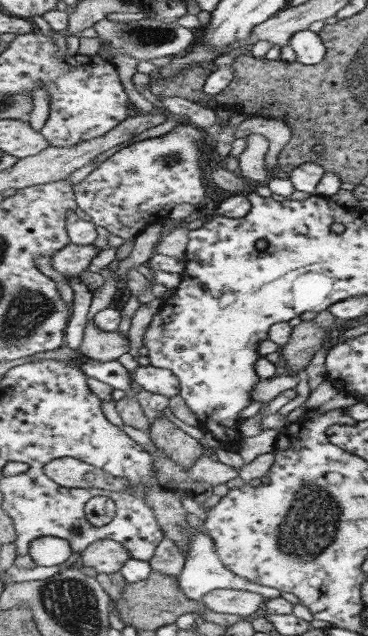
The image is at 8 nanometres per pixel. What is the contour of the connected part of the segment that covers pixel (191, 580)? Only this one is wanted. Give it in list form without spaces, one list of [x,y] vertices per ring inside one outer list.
[[[190,527],[183,529],[185,529],[190,536],[194,537],[189,559],[187,559],[183,575],[180,577],[182,587],[185,587],[186,593],[190,596],[191,600],[202,600],[207,593],[219,588],[255,591],[261,595],[267,596],[269,599],[281,597],[280,589],[255,583],[235,573],[231,568],[228,568],[223,558],[216,550],[216,543],[212,536],[205,535],[205,533],[199,531],[199,529],[195,530]]]

